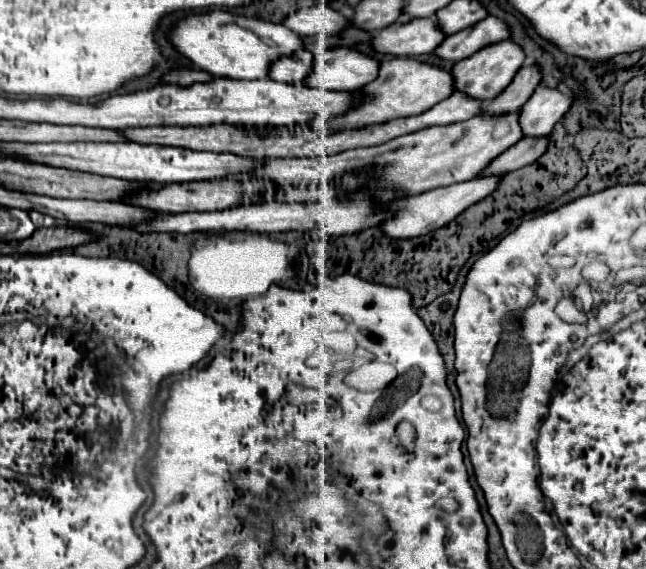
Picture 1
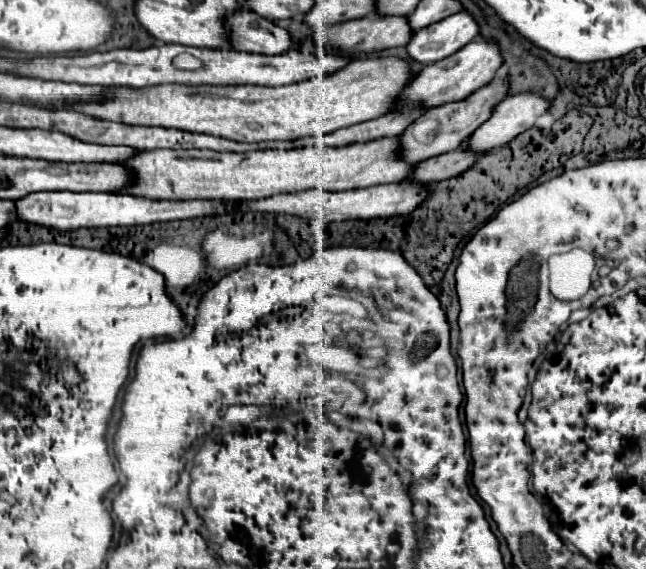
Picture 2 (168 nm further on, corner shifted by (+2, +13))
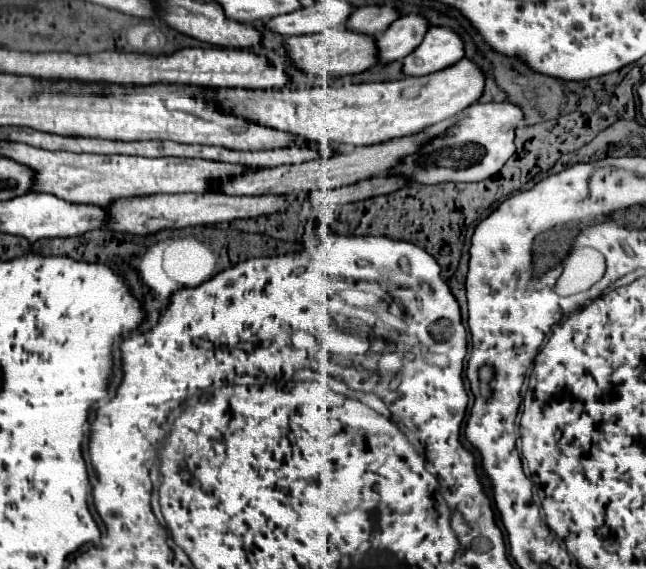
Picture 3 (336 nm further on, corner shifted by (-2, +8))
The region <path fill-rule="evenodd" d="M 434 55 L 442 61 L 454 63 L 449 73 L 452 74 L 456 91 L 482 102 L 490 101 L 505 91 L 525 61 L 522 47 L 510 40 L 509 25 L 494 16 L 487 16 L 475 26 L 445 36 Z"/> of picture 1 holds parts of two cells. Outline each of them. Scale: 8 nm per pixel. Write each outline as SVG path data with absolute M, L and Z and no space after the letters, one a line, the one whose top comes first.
M487 16L475 26L445 36L434 55L442 61L457 63L471 57L479 49L510 39L509 25L494 16Z
M507 39L493 45L487 45L487 47L476 51L471 57L454 63L449 73L452 74L453 87L456 91L460 91L470 98L486 102L505 91L517 71L523 67L523 61L525 61L525 53L522 47Z

